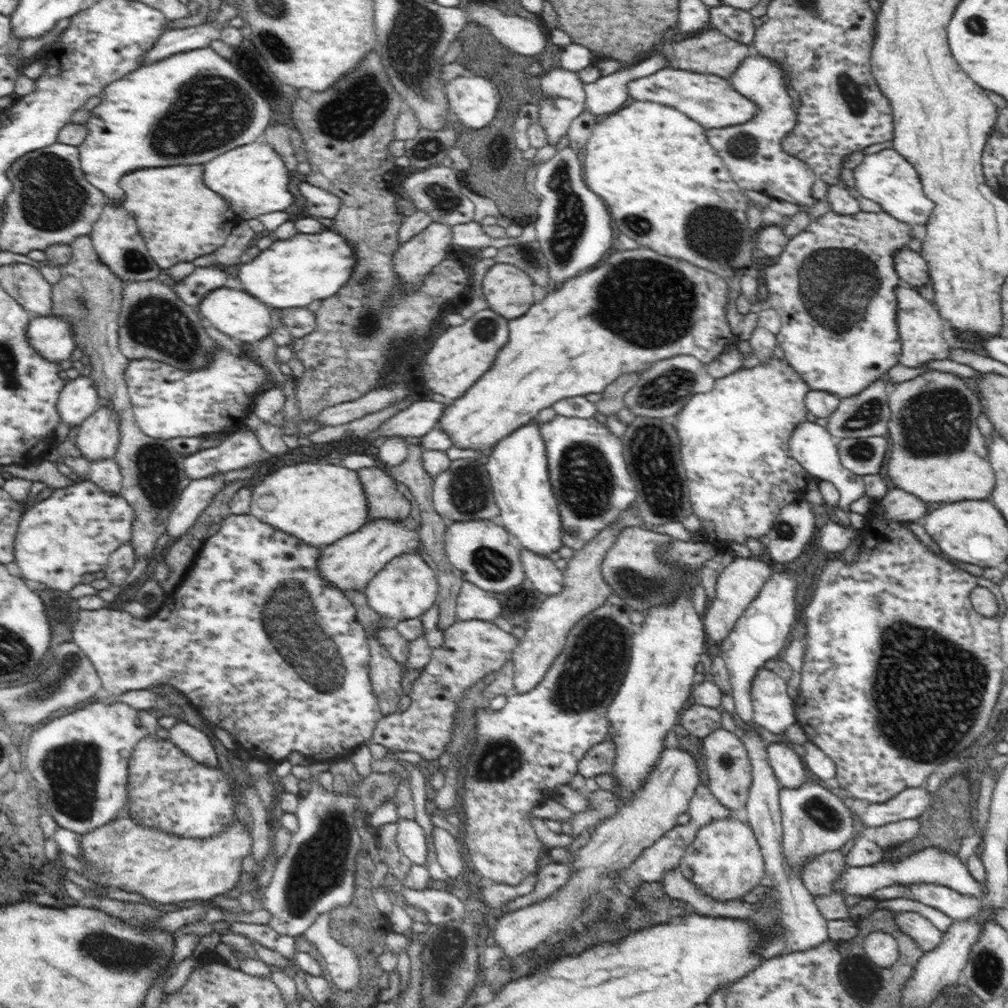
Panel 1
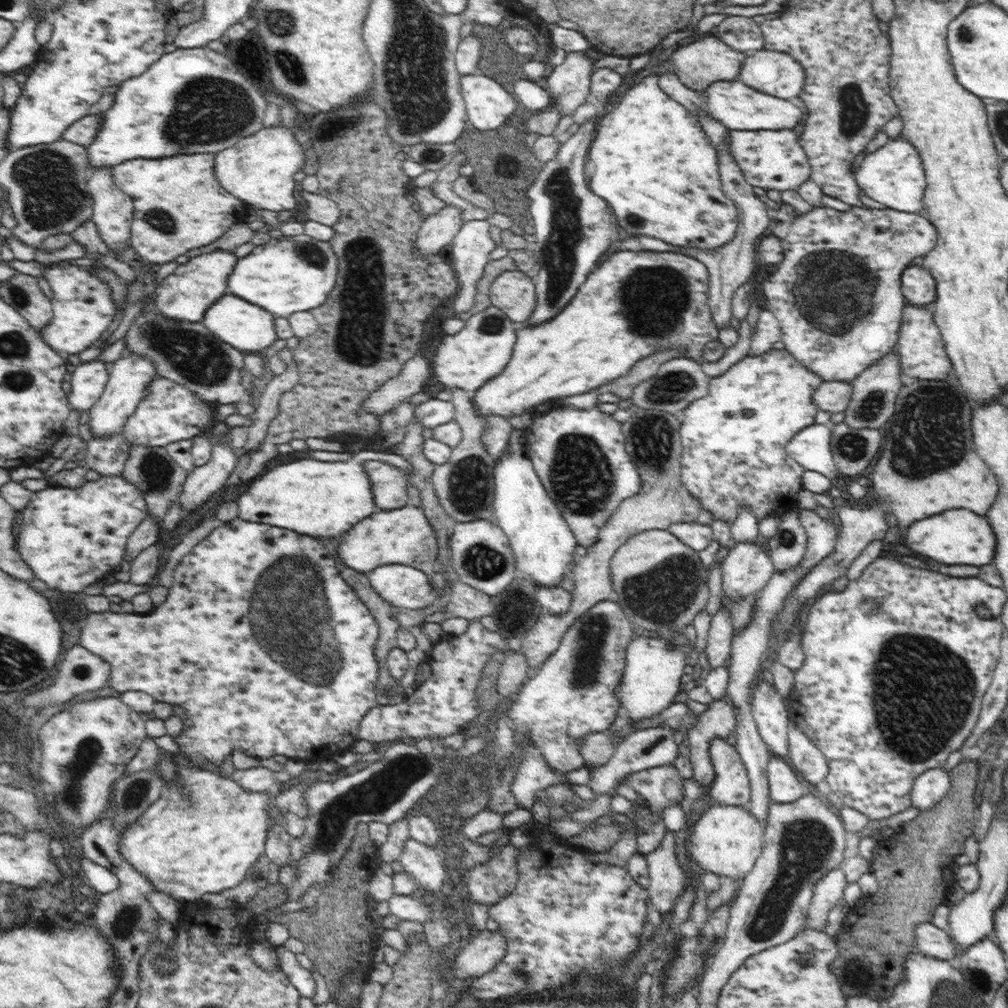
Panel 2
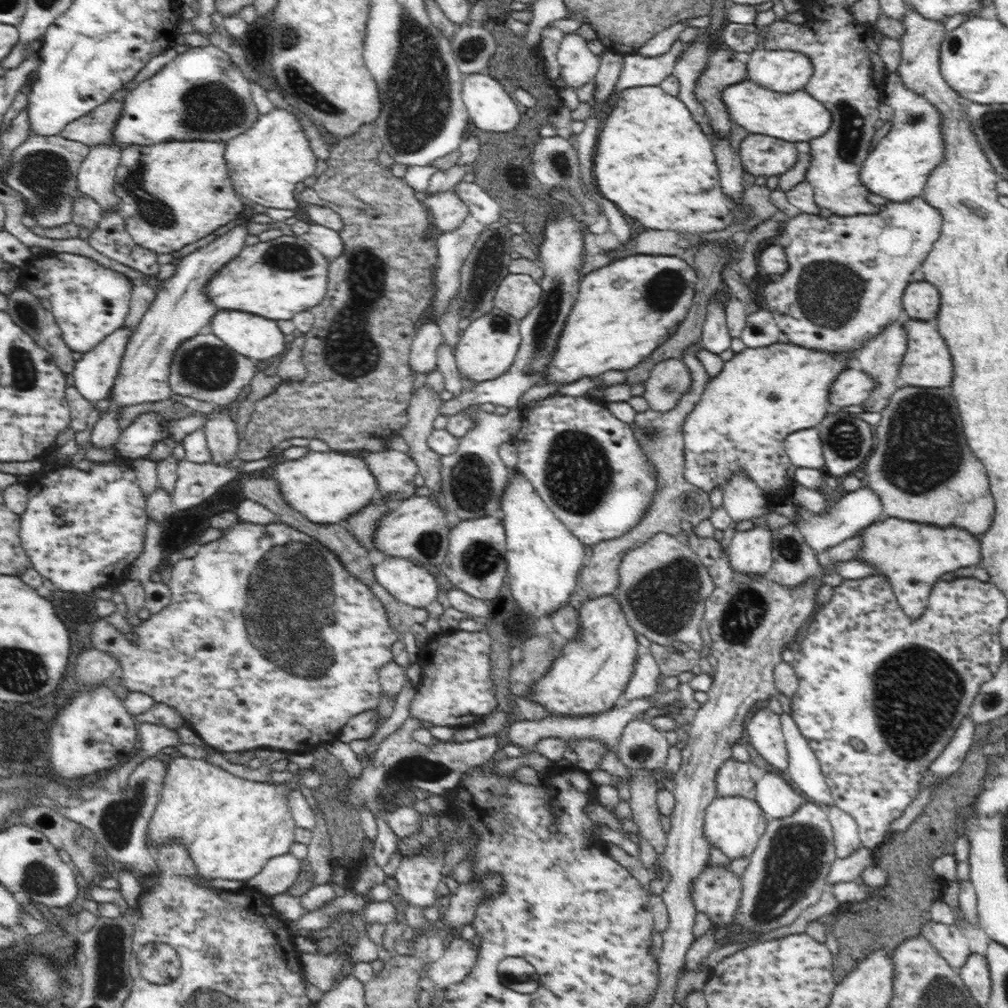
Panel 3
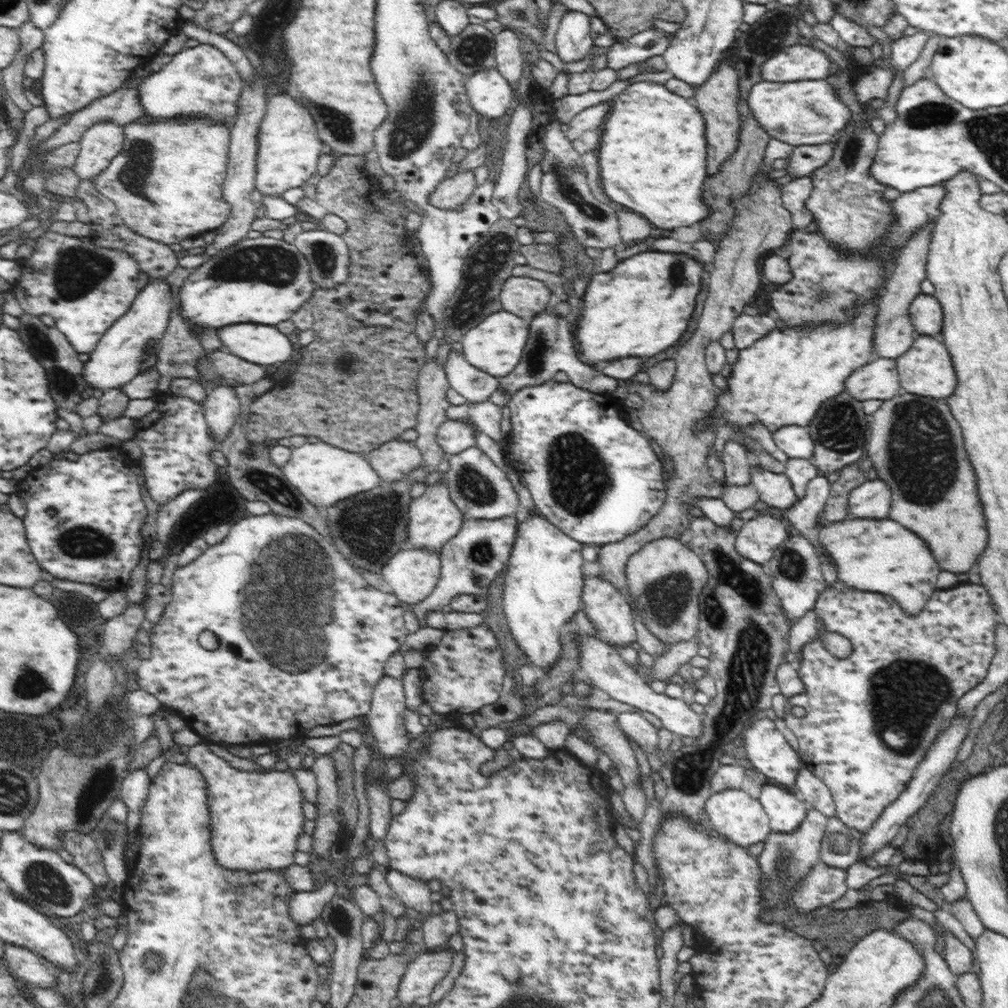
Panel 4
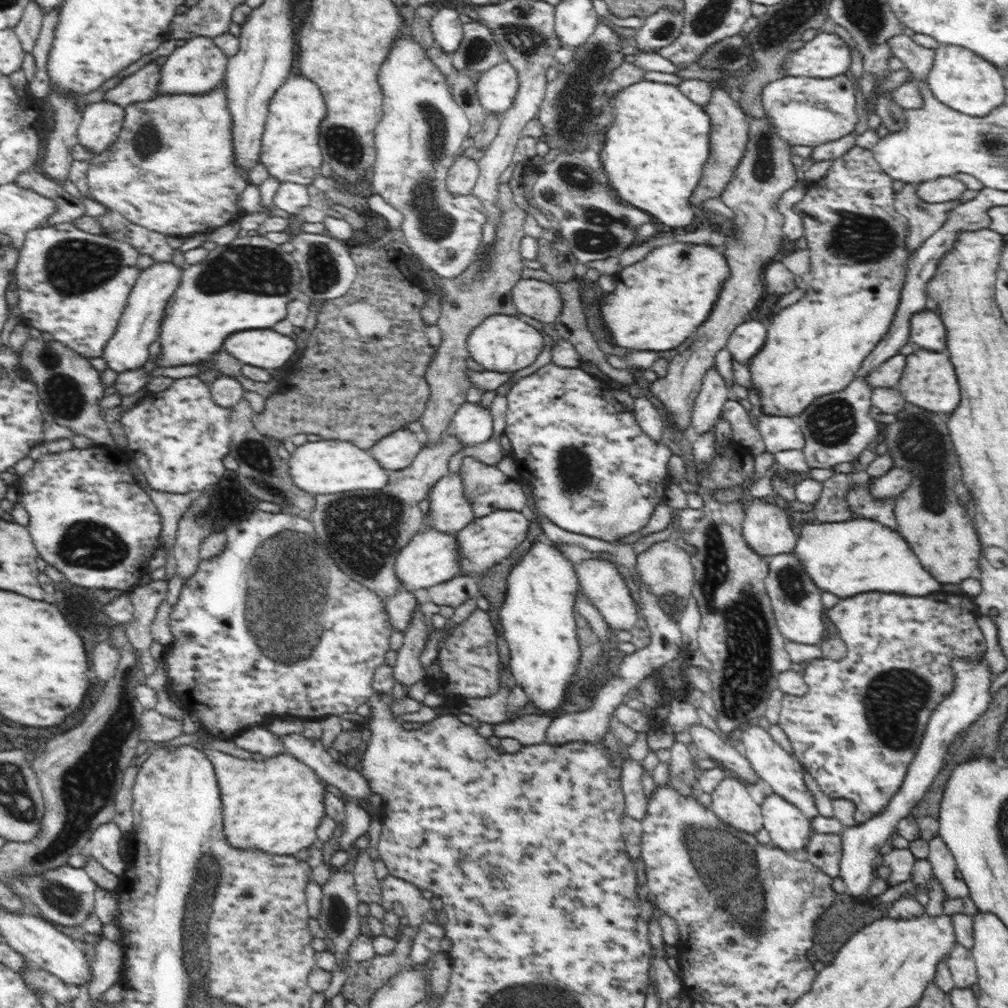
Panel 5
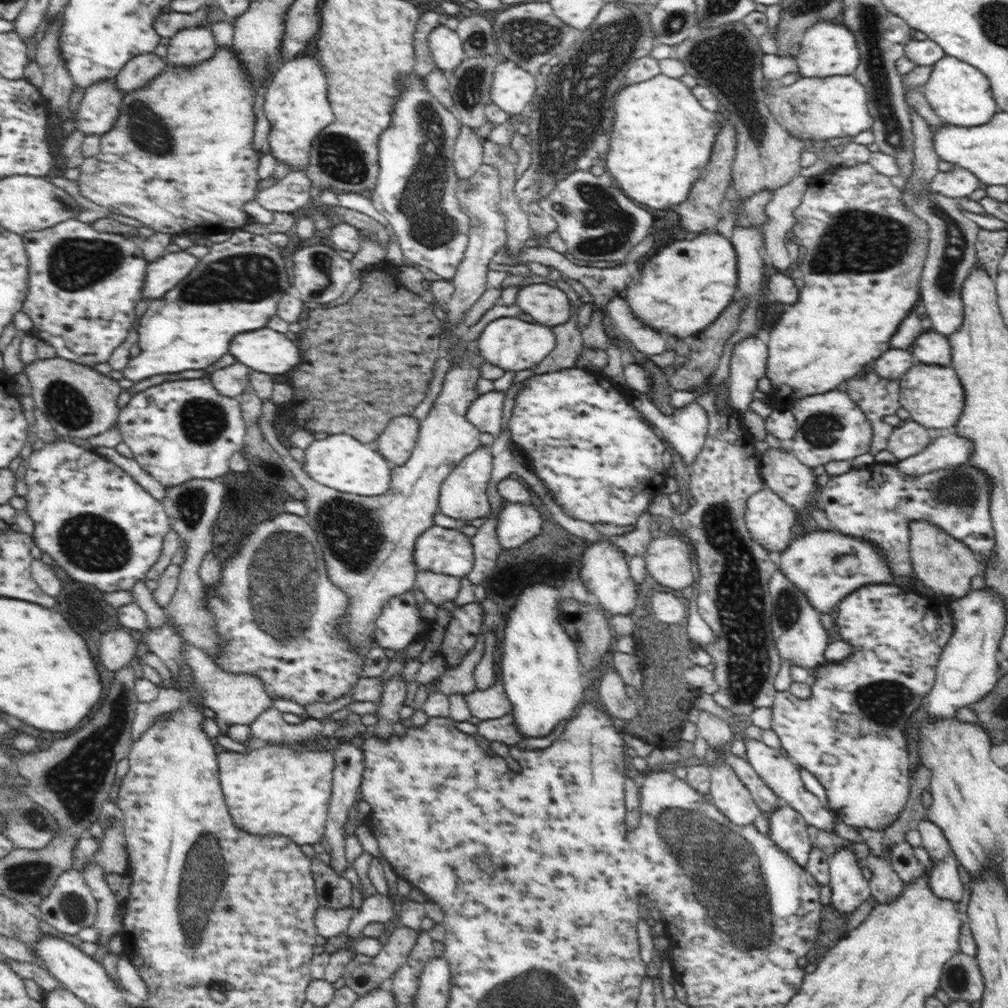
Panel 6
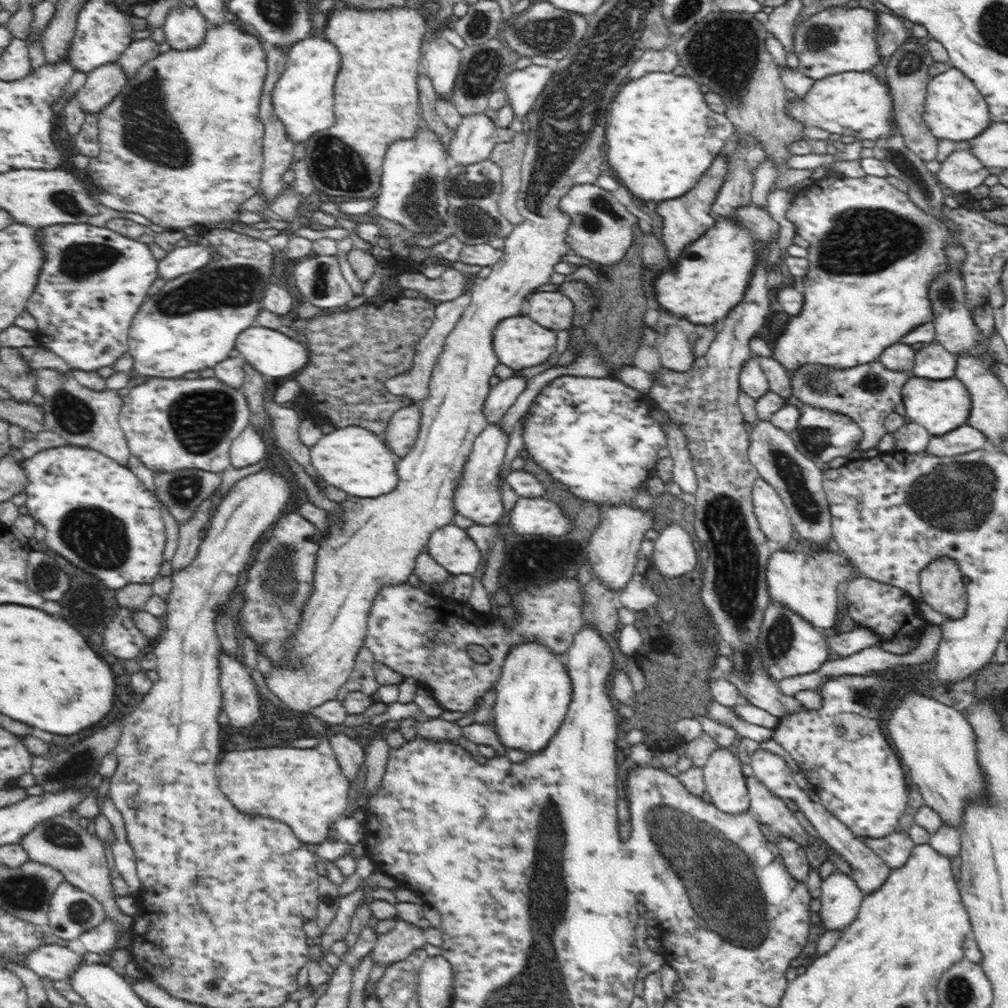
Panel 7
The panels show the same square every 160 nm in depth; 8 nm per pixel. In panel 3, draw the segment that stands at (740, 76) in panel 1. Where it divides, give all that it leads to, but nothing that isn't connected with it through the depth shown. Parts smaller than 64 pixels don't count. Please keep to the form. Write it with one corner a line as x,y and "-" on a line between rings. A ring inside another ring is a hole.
756,49
747,54
747,80
774,92
802,90
813,73
808,56
790,50
-
750,133
739,144
739,156
743,169
752,177
780,177
799,160
798,149
792,142

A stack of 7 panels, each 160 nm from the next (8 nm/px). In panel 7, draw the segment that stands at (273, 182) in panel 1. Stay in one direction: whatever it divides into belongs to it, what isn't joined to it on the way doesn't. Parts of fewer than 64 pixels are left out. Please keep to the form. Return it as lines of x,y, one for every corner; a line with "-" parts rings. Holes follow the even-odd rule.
313,36
295,42
288,51
284,72
273,88
272,107
288,139
300,144
335,124
334,85
340,68
340,53
328,39

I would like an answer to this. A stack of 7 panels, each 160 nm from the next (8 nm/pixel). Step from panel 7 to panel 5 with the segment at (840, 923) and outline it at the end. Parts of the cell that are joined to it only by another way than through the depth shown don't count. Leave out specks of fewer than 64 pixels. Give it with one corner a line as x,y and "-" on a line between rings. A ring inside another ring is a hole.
985,657
978,660
952,660
952,669
954,669
954,688
944,700
936,706
932,712
928,727
924,730
922,742
916,750
914,760
909,764
904,782
898,789
898,792
890,799
890,802
870,820
856,825
855,827
846,827
840,832
842,839
842,859
840,862
840,874
843,882
849,890
852,898
861,897
868,892
868,886
874,877
874,866
876,856
879,850
884,846
884,842
893,836
897,830
898,822
901,818
910,816
911,810
920,802
920,799
926,794
930,784
934,782
936,775
944,766
944,758
948,754
948,748
952,742
967,730
976,720
979,720
992,699
990,694
990,680
992,672
989,671

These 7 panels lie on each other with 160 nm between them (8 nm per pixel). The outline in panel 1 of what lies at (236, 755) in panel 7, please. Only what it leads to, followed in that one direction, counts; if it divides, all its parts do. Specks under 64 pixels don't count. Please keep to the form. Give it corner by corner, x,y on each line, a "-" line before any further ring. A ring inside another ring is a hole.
125,815
80,837
79,845
86,859
81,862
83,874
106,888
134,892
154,904
210,900
218,895
225,895
228,890
236,886
242,872
241,862
252,853
250,832
251,830
244,827
236,818
232,824
226,826
224,832
212,838
186,838
140,825
139,822

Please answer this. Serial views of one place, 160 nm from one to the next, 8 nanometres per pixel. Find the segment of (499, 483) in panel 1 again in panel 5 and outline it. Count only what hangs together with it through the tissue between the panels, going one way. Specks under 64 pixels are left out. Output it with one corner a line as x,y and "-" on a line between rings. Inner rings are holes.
539,539
514,566
507,583
506,600
502,604
499,616
504,630
503,637
510,647
510,671
516,679
516,684
526,691
528,700
538,709
552,712
563,704
566,689
574,680
581,656
575,619
575,605
579,592
577,572
556,544
552,545

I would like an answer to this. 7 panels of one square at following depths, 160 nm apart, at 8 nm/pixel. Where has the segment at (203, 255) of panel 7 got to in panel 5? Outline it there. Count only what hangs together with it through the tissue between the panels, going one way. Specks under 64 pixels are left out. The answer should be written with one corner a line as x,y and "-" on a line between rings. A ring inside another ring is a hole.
153,262
148,268
142,268
136,284
129,294
115,333
105,344
102,358
108,365
107,368
116,373
134,371
148,362
150,344
158,341
160,336
160,322
166,310
168,300
180,284
183,269
172,262

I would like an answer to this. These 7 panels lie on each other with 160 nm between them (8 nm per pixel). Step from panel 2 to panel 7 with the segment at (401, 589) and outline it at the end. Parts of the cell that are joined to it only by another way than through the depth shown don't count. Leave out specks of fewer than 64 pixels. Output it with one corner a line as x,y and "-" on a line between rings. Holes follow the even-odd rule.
454,522
432,533
426,551
452,576
472,575
481,560
480,549
465,529

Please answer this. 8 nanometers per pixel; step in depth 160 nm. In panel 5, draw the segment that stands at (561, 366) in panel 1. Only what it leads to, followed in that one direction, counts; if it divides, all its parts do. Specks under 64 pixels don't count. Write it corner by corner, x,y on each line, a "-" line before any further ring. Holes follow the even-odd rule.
661,242
660,246
662,248
656,248
652,250
644,260
640,260
638,264
631,264
630,266
625,266
621,271
618,271
615,277
615,289
609,293
604,293
602,299
600,300
600,314
602,315
602,320
608,329
608,334
610,334
610,340
614,346
619,346
619,348
627,348
628,351
632,350
653,350
665,351
665,350
678,350
680,345
686,345
693,335
693,332
702,324
707,316
710,314
712,307
715,305
716,299
718,298
719,292
723,287
722,282
724,282
729,275
729,268
723,255
722,248
716,248
704,245
688,244
682,242

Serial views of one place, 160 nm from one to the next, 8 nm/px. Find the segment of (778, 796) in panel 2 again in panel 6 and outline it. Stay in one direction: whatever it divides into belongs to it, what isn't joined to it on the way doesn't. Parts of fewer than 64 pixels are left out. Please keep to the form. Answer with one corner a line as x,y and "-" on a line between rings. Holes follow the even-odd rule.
791,806
776,807
769,818
768,836
800,866
808,864
811,842
808,824

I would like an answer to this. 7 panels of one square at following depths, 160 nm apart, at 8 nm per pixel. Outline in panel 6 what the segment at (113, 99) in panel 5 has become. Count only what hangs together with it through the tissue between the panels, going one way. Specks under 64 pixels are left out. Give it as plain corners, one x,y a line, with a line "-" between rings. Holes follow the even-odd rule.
155,53
138,54
126,62
126,66
118,72
114,81
122,94
132,93
138,88
148,86
150,80
160,76
166,70
167,62

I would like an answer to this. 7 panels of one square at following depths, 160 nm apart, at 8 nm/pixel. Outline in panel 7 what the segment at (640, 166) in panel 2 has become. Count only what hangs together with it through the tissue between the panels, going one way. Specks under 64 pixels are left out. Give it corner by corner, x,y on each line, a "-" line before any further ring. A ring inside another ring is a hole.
648,72
646,76
632,79
632,82
622,86
620,92
614,96
614,100
610,104
610,110
608,110
608,128
606,128
606,154
610,158
606,160
606,163
610,166
614,175
622,179
622,184
628,188
635,198
641,198
641,200
646,200
646,202
660,203
666,199
678,198
692,190
695,187
694,184
702,177
702,174
705,174
706,170
710,168
710,164
715,160
714,157
721,155
720,150
726,146
726,141
732,135
736,135
734,125
732,125
732,122
728,120
725,114
714,114
708,108
708,104
704,102
704,94
698,90
698,82
696,80
692,80
692,78
688,78
686,75
676,76
674,72

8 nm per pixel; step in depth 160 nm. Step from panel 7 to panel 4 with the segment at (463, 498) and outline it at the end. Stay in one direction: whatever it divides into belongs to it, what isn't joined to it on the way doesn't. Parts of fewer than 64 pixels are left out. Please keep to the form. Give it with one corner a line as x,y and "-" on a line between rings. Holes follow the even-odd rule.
439,482
425,488
418,498
413,498
408,505
407,546
425,548
430,552
441,552
442,546
460,530
466,516
451,500
447,484

